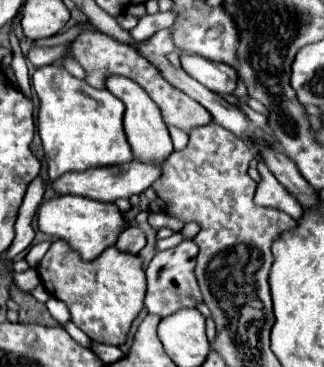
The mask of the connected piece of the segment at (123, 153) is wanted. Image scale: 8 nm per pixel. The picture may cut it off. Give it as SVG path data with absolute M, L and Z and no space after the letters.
M54 64L42 66L32 74L32 88L40 98L38 134L42 138L48 176L52 180L64 172L84 172L88 168L132 162L132 150L122 128L124 104L114 94L92 88Z

